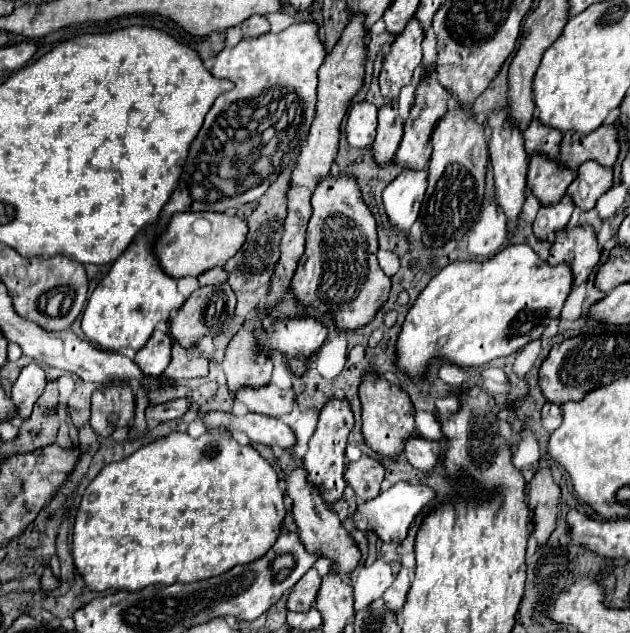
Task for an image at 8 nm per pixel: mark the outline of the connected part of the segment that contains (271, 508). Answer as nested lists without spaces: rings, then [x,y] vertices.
[[[171,432],[165,438],[153,440],[145,446],[141,446],[135,454],[123,458],[121,462],[107,464],[95,480],[87,486],[81,504],[77,508],[77,518],[75,518],[75,530],[73,530],[73,540],[71,540],[71,550],[73,550],[73,562],[81,578],[85,580],[87,588],[93,592],[105,592],[105,590],[127,590],[135,592],[151,584],[161,584],[169,586],[175,582],[199,582],[205,578],[219,576],[227,570],[231,570],[237,564],[249,564],[257,558],[261,558],[279,538],[279,524],[285,518],[285,506],[283,506],[283,492],[279,488],[277,472],[273,466],[261,458],[261,454],[253,446],[241,446],[237,440],[231,438],[227,432],[205,432],[199,438],[191,438],[187,432]]]

